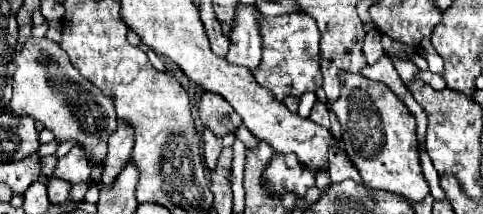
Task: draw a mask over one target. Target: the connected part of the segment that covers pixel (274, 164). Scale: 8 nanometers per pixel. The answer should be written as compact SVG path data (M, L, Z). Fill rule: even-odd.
M273 154L263 170L263 186L275 198L283 198L285 192L303 198L307 188L315 186L315 172L301 164L295 154Z

